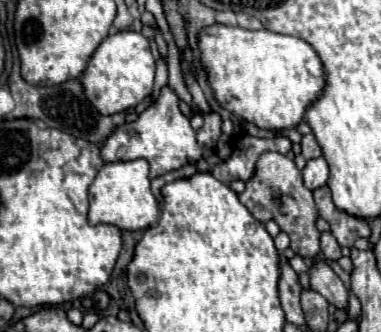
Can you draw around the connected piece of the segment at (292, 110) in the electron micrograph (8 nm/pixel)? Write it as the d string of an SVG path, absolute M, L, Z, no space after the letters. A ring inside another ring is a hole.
M212 24L202 28L198 36L198 50L202 66L206 68L208 84L212 88L214 98L220 102L222 108L232 112L234 116L240 116L258 128L266 130L288 130L296 126L300 120L304 120L306 108L322 94L324 90L324 70L318 54L310 44L296 36L284 36L270 32L266 28L262 30L244 30L240 26L224 26L224 24Z

